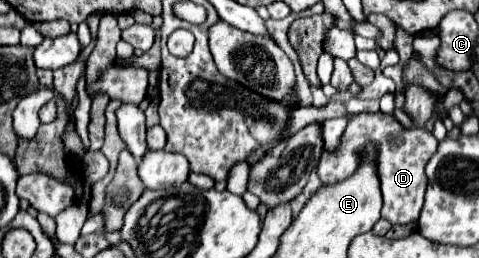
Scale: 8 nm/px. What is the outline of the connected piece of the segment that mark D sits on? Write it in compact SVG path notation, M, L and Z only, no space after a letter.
M375 112L375 114L355 114L349 118L349 124L341 136L341 142L335 152L323 152L317 176L321 184L337 184L347 180L355 174L361 162L363 148L367 144L377 146L377 176L381 180L381 194L383 194L383 218L391 224L409 224L411 220L419 218L419 212L423 208L423 196L427 188L427 176L425 166L429 158L437 152L437 138L427 132L425 128L403 128L399 120L391 114Z

